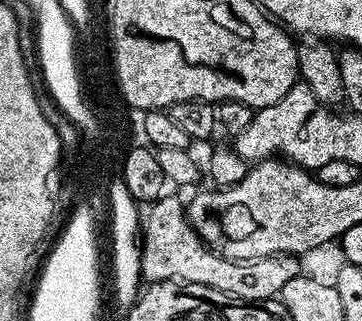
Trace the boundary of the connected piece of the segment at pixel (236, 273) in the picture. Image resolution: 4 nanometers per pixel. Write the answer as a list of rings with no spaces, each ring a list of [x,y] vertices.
[[[156,199],[148,211],[151,212],[148,215],[146,212],[141,223],[140,253],[141,275],[148,284],[174,279],[196,288],[212,287],[215,291],[224,291],[227,297],[239,301],[271,301],[301,273],[300,260],[294,255],[266,255],[260,259],[240,261],[226,259],[218,251],[212,251],[191,228],[184,200]]]

